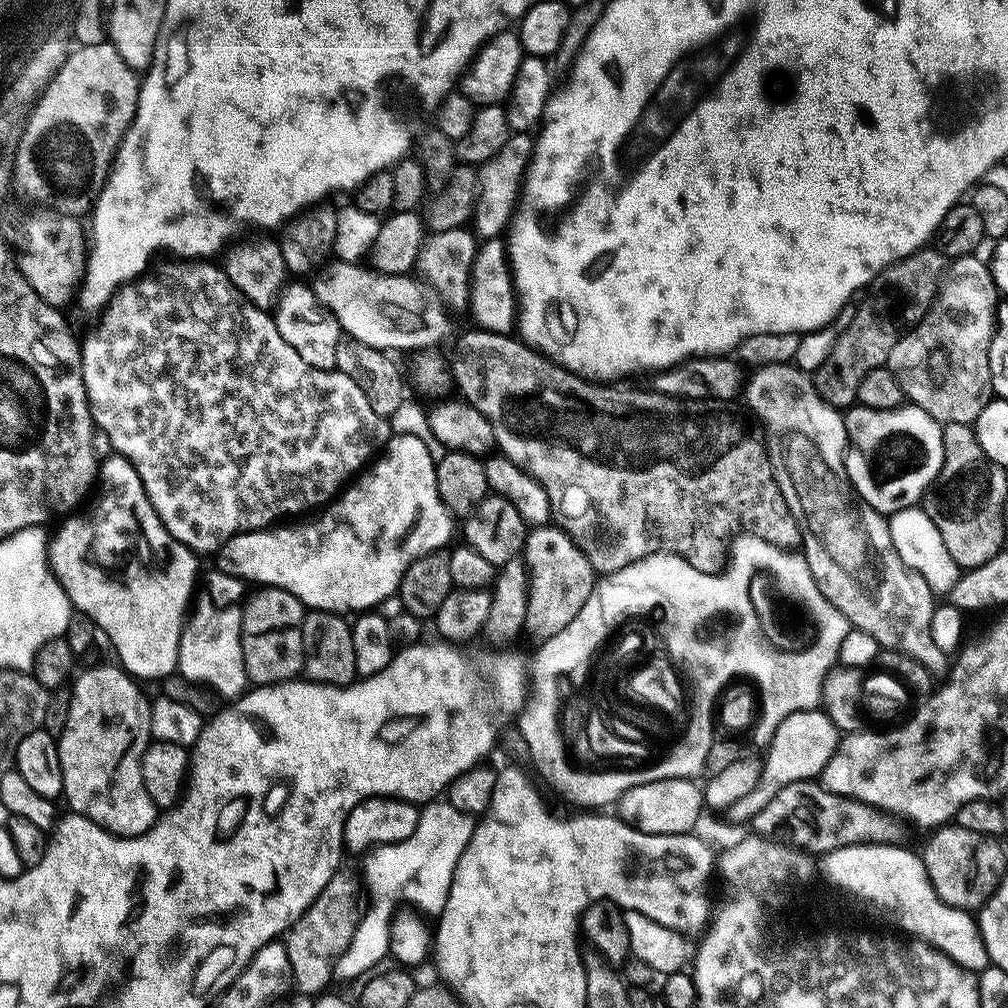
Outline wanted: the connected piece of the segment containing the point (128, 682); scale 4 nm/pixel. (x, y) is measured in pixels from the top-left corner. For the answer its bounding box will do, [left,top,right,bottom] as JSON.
[56,664,158,837]

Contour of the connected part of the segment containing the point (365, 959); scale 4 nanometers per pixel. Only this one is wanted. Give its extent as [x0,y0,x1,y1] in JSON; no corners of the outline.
[334,798,474,982]

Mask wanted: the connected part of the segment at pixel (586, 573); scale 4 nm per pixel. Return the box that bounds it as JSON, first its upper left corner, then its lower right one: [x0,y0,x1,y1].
[522,525,598,638]

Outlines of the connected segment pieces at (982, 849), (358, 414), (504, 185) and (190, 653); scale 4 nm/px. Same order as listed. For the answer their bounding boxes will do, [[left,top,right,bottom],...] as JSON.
[[922,826,1006,910],[80,262,389,554],[474,132,534,237],[176,602,250,697]]

